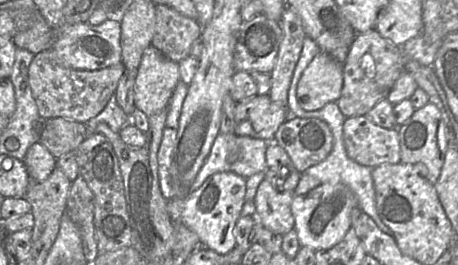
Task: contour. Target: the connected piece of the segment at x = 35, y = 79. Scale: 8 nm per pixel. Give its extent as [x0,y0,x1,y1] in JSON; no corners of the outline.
[28,49,124,123]

